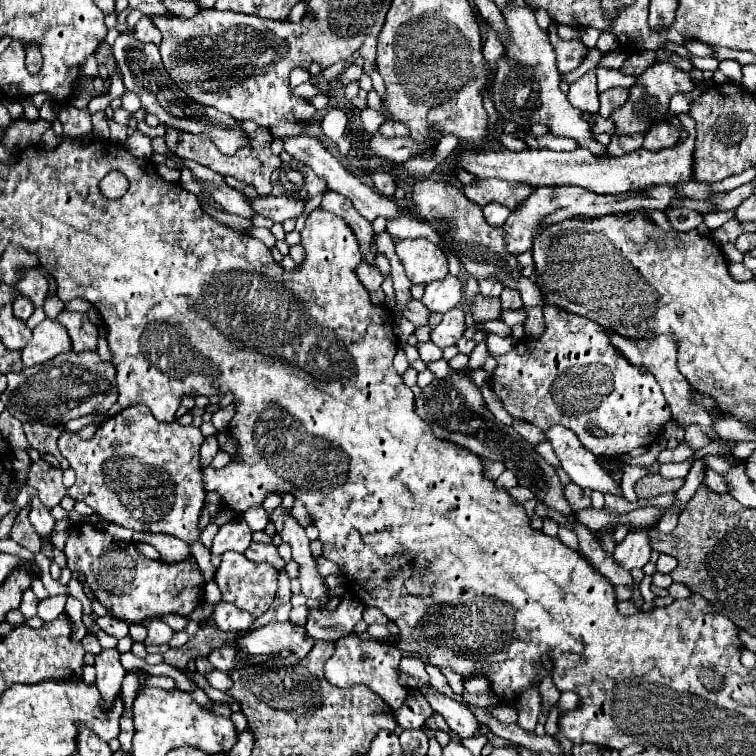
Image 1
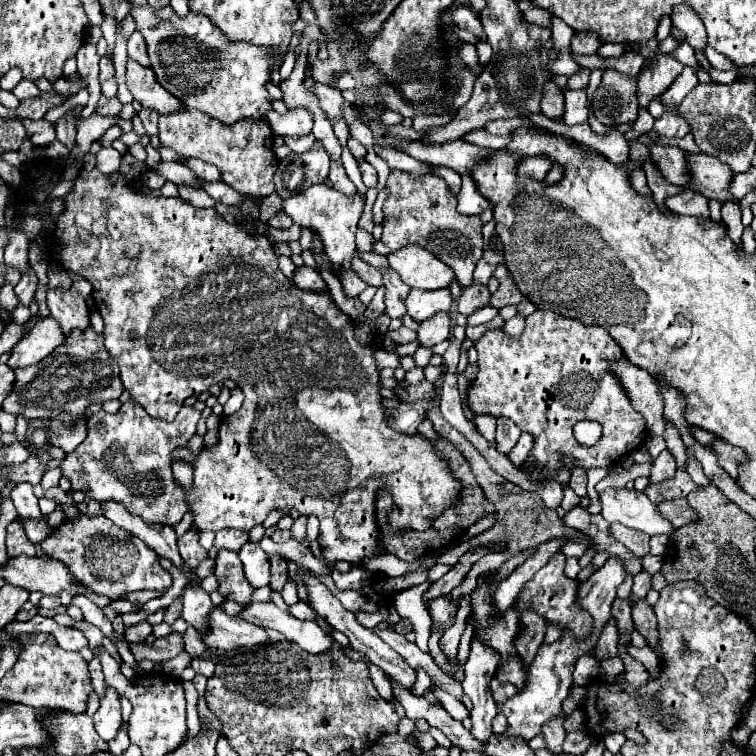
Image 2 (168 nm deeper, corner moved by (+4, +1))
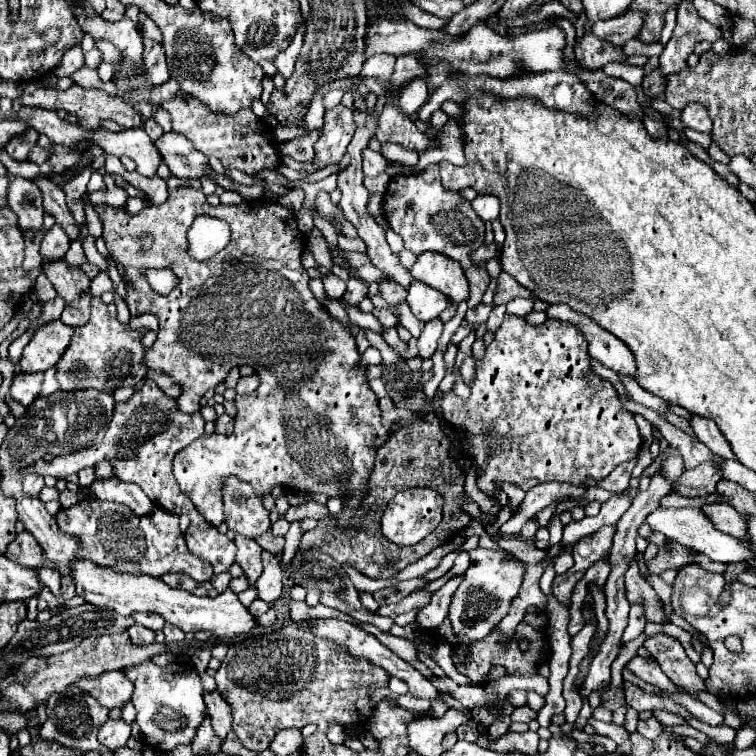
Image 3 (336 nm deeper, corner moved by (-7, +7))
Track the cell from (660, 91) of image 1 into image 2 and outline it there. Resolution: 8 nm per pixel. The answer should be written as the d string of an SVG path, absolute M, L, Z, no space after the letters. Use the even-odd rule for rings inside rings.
M668 55L658 57L652 65L654 65L654 69L648 69L638 77L636 97L638 97L640 109L646 109L650 101L660 99L660 95L676 81L676 77L684 69L682 63L678 63L676 59L672 59Z

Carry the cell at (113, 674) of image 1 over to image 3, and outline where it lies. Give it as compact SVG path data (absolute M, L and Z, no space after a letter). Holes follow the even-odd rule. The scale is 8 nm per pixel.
M109 719L101 729L99 729L99 743L107 747L111 753L115 753L119 747L127 745L127 739L131 737L131 727L123 719Z

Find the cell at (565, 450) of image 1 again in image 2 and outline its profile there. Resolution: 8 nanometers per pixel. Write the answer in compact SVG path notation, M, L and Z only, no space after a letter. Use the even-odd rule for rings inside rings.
M608 487L606 491L598 493L598 499L602 503L602 517L610 523L618 521L626 527L640 529L650 537L672 535L674 531L674 527L656 511L656 505L652 505L648 497L634 489Z

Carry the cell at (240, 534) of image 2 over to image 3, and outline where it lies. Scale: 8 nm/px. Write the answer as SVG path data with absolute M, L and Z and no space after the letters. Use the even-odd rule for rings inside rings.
M225 477L223 479L223 509L225 509L225 523L231 531L257 537L269 531L269 511L263 507L259 493L239 477Z

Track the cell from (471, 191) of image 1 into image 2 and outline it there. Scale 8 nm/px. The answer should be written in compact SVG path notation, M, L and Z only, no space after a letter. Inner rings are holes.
M434 167L434 173L440 175L440 177L444 177L444 181L448 183L448 187L450 187L452 193L458 193L460 191L462 179L460 179L460 175L456 171L450 171L448 167L444 167L444 169L442 167Z

